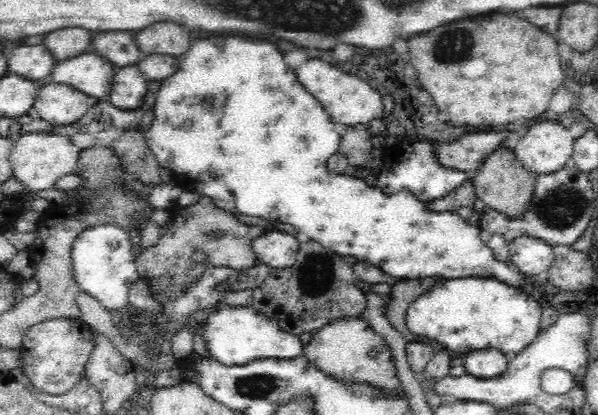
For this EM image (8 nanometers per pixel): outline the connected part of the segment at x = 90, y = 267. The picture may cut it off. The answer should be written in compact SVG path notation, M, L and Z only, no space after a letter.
M97 225L75 237L71 259L77 289L96 299L107 311L120 314L129 304L129 287L139 281L130 234L115 225Z

